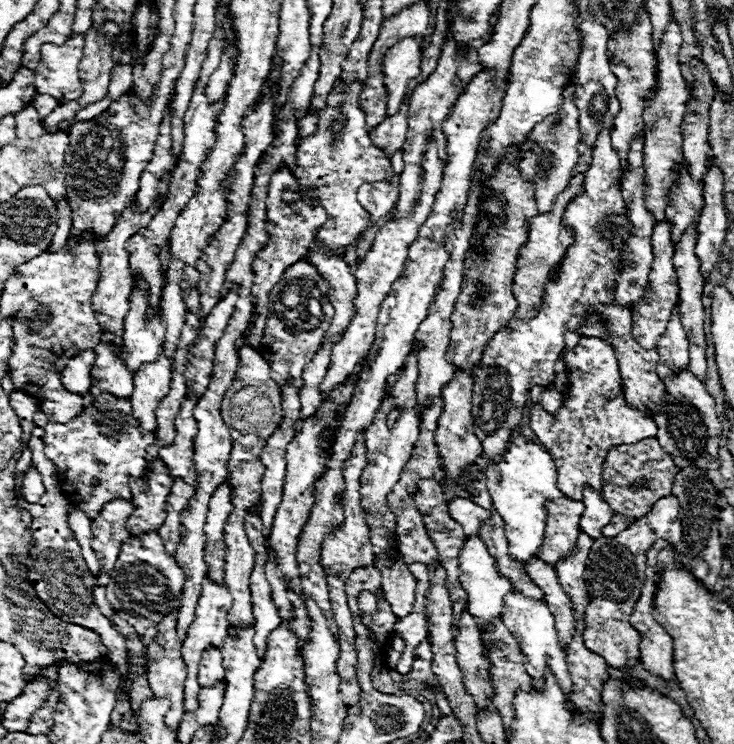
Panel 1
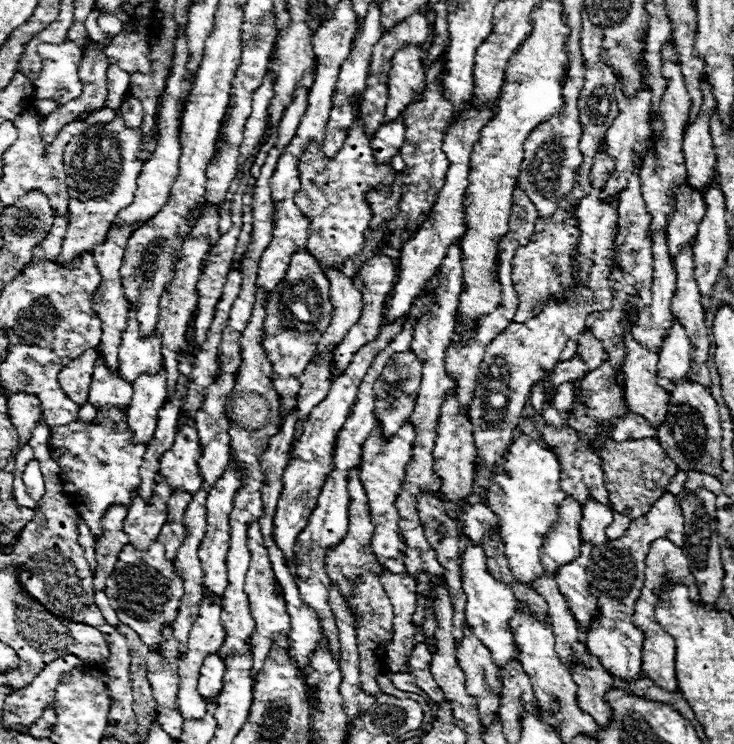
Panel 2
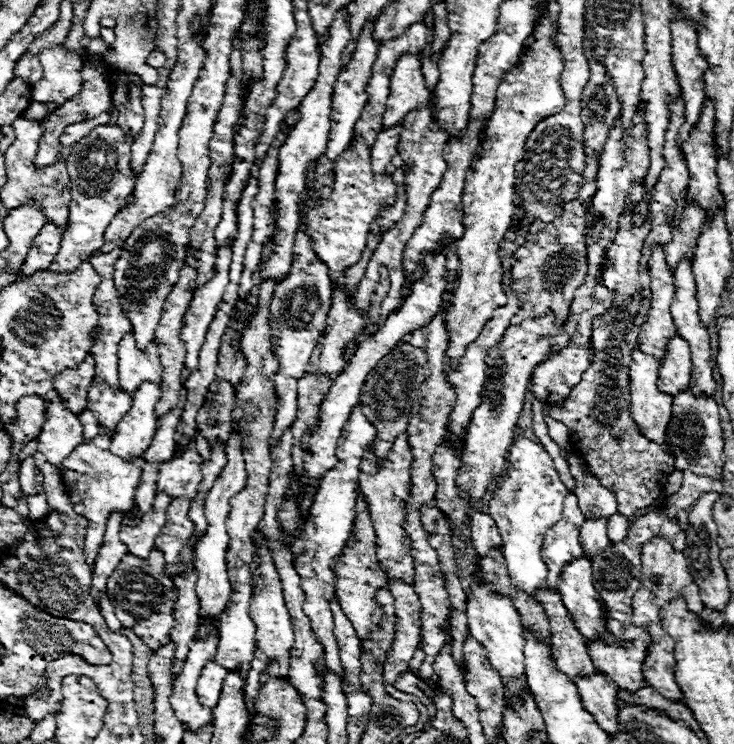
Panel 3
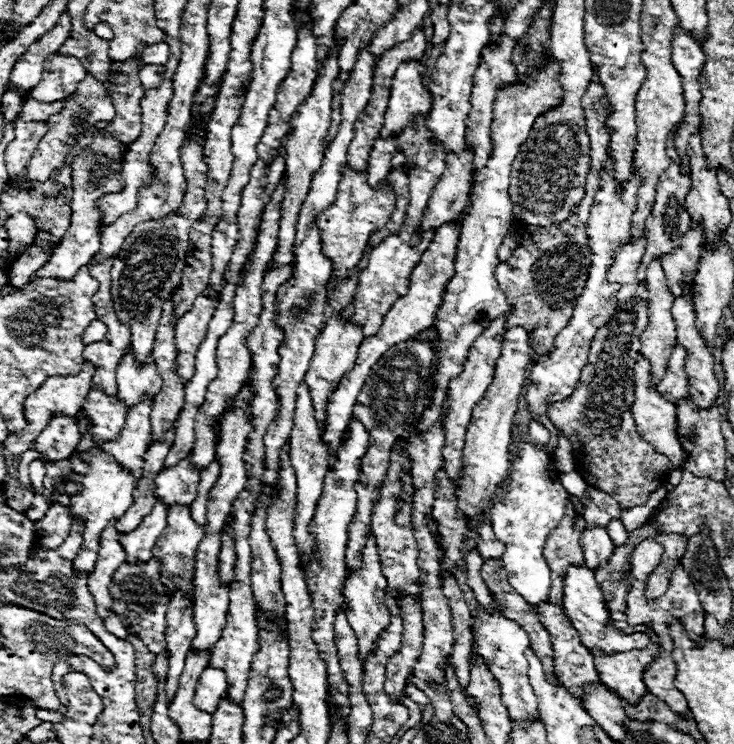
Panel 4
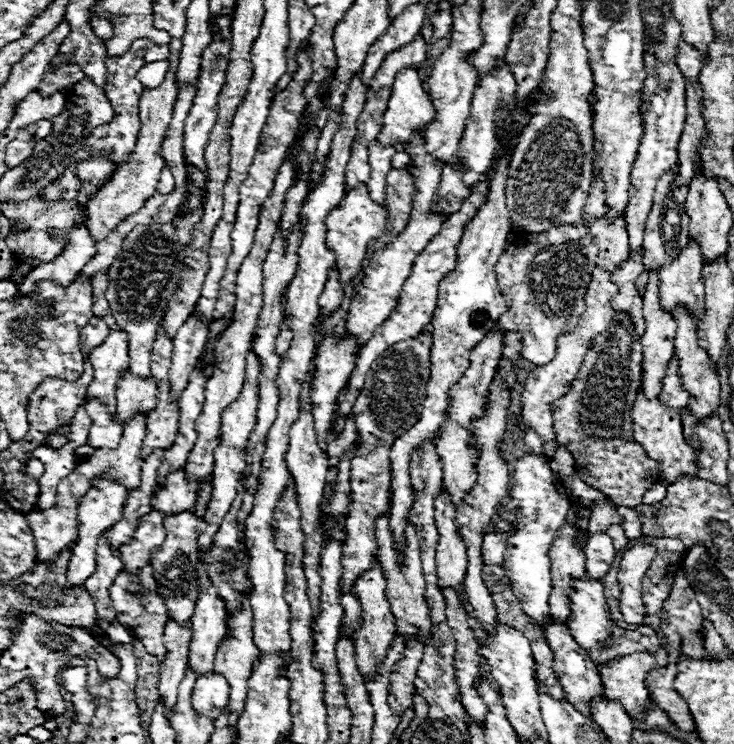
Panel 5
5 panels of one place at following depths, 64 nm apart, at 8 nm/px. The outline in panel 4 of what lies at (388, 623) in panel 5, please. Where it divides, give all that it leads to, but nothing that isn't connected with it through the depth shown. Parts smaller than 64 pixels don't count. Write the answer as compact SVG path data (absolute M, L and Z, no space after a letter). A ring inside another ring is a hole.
M370 534L368 540L366 540L366 546L362 550L362 566L356 568L356 570L346 568L346 578L344 578L344 584L342 584L344 614L348 616L348 622L354 628L354 634L358 638L360 660L364 660L368 656L372 642L390 624L390 612L384 606L386 588L388 588L388 582L386 582L386 578L382 576L382 570L380 570L380 558L378 558L378 552L376 552L376 540L374 540L374 534Z

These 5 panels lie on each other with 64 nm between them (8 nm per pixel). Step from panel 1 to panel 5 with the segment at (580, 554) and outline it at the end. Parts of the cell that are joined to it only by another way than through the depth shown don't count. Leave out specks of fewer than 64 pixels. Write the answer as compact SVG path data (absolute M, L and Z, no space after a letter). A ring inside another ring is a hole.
M582 576L578 580L572 580L572 592L570 592L570 616L568 616L568 626L572 628L572 636L576 642L588 650L588 656L592 658L594 664L604 664L608 660L614 660L618 656L626 656L632 652L644 650L640 644L640 638L644 636L640 630L630 632L624 628L618 628L616 622L608 614L608 604L604 598L604 588L600 582Z

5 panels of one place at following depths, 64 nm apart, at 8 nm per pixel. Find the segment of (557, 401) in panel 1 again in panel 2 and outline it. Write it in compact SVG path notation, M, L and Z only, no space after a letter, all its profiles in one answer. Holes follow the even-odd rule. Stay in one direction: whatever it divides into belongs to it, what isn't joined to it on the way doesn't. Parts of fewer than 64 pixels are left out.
M546 396L542 414L544 414L544 418L548 420L548 424L552 424L552 426L556 426L556 428L564 426L564 418L562 418L562 414L554 408L554 398L552 398L552 396Z

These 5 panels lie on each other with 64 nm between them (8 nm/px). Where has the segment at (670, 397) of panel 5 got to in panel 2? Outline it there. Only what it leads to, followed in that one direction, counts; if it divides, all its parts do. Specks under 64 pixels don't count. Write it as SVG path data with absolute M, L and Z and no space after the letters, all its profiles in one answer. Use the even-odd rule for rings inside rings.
M676 318L672 320L672 328L660 346L658 356L658 384L670 392L674 382L686 378L690 370L690 342Z

